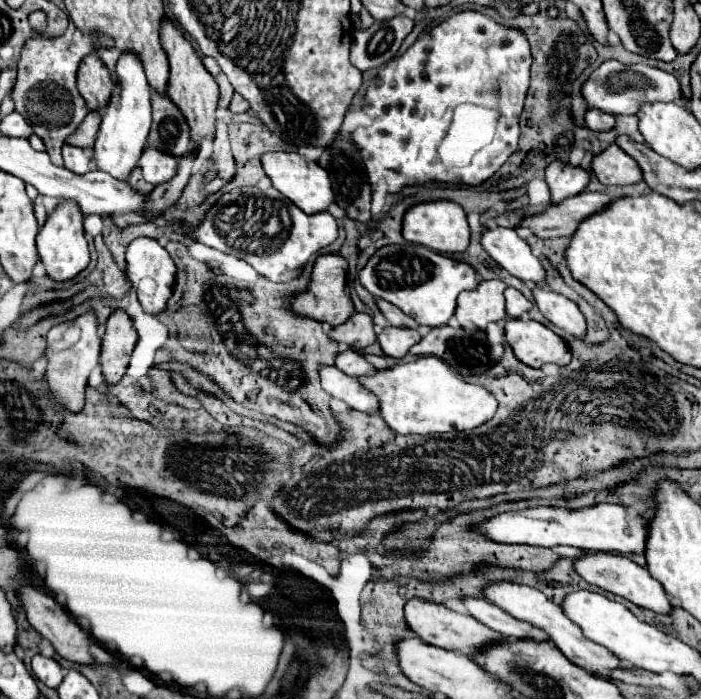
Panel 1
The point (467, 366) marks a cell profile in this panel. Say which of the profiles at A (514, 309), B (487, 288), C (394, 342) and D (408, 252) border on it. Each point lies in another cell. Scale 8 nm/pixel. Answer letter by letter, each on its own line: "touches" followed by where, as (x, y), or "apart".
A: apart
B: touches (472, 328)
C: touches (416, 343)
D: touches (437, 326)

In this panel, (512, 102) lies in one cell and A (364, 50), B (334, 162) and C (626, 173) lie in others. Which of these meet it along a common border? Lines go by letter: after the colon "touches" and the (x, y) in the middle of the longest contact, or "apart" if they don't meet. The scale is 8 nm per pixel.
A: touches (386, 63)
B: touches (362, 162)
C: apart

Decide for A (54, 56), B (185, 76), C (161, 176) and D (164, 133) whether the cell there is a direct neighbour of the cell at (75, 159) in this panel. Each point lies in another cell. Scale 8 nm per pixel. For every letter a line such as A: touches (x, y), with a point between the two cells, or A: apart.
A: touches (61, 154)
B: apart
C: apart
D: apart

